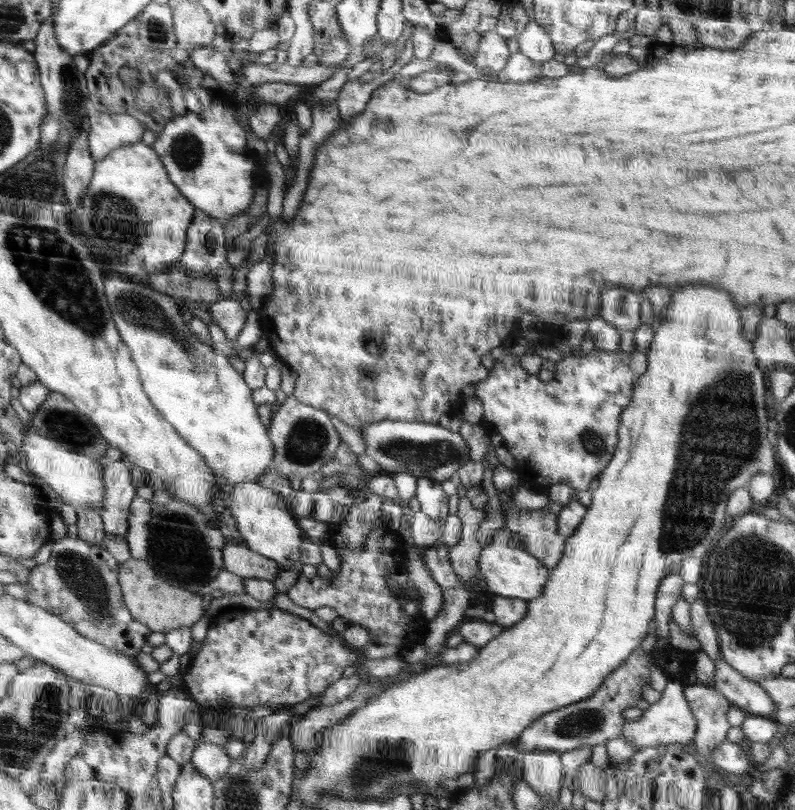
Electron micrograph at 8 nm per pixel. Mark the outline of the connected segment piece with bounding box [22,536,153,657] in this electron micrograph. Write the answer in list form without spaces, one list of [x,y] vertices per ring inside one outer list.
[[[67,536],[52,545],[50,560],[32,568],[31,575],[22,586],[26,589],[29,603],[55,613],[71,624],[80,636],[134,657],[141,652],[153,632],[136,621],[127,608],[119,584],[119,566],[103,545],[88,544],[85,540]]]

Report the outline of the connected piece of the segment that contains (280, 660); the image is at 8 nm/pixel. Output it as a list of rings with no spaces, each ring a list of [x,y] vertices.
[[[276,607],[250,609],[224,624],[211,625],[201,642],[201,649],[184,669],[183,686],[193,700],[210,706],[221,704],[242,712],[256,706],[284,708],[324,693],[328,686],[342,677],[348,666],[359,662],[358,651],[348,647],[335,633],[325,634],[308,620]]]

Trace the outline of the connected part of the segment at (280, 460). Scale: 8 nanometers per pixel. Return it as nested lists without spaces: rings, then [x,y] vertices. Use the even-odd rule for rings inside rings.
[[[292,394],[281,406],[267,427],[274,451],[272,467],[286,480],[292,476],[304,480],[315,472],[321,472],[321,468],[332,460],[342,441],[325,410],[302,404]]]

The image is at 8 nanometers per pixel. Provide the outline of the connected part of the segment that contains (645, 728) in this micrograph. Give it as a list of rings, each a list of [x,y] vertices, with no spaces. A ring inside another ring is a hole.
[[[670,679],[662,691],[662,697],[644,711],[638,721],[625,721],[621,736],[628,739],[636,750],[660,744],[690,744],[697,731],[697,722],[692,709],[688,706],[684,696],[683,681]]]

